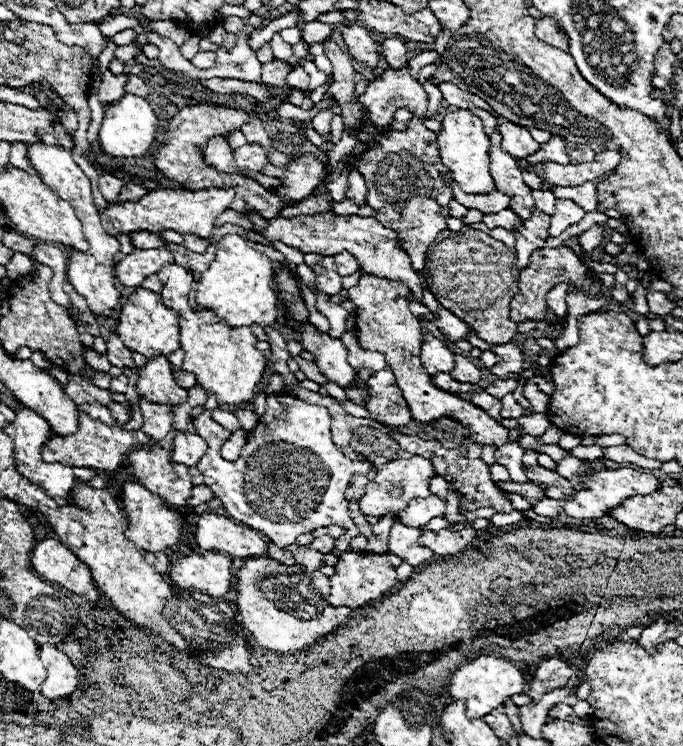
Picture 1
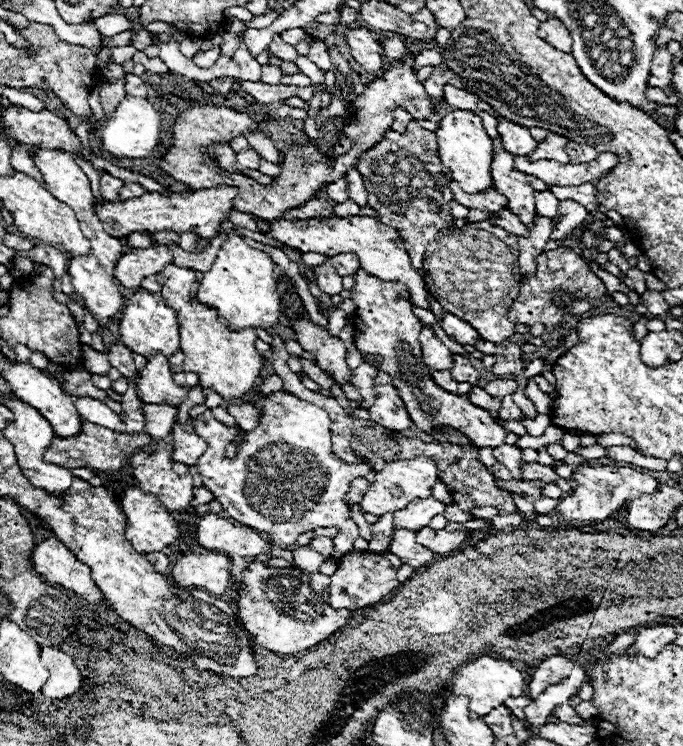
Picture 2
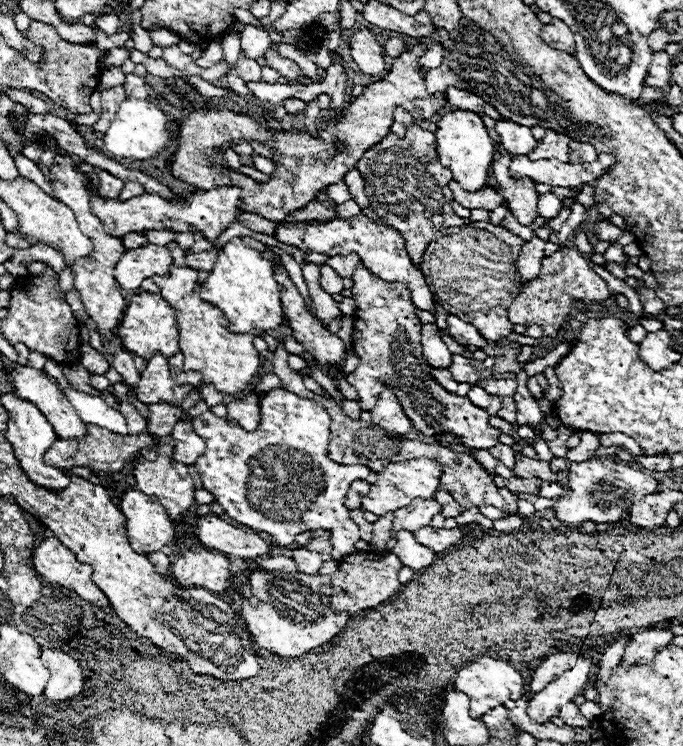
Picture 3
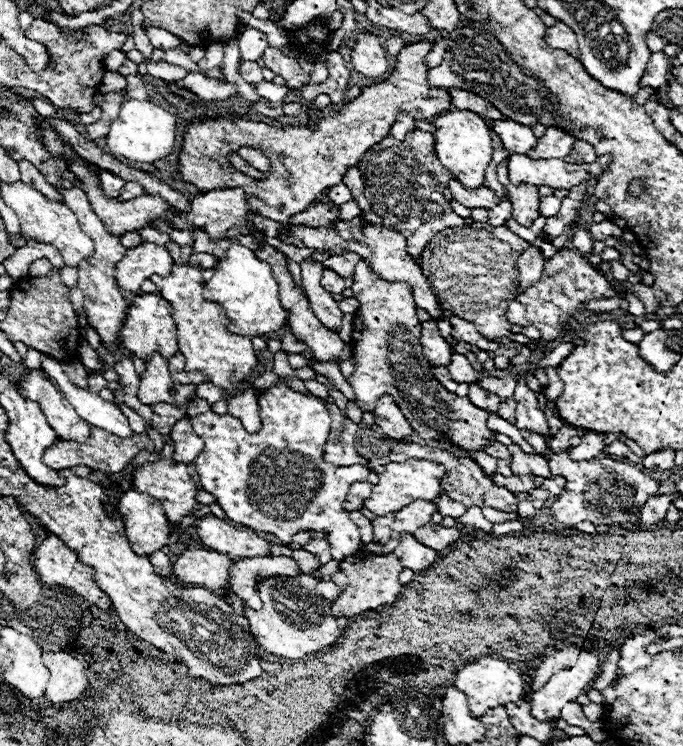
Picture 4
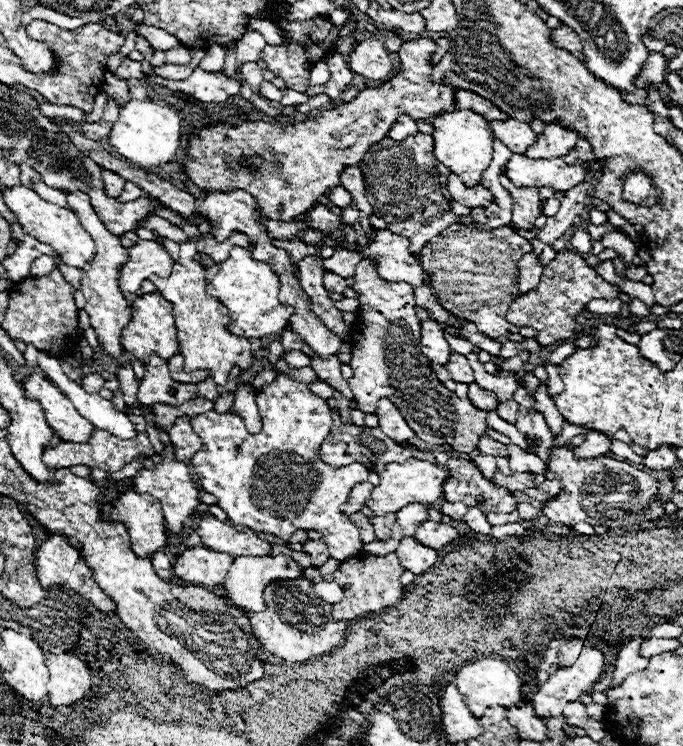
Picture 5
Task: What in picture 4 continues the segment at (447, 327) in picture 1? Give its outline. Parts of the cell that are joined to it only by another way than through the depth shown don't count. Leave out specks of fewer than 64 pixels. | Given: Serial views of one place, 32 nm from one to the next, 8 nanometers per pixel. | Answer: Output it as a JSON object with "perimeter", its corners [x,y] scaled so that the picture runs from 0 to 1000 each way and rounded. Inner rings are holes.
{"perimeter":[[[659,424],[659,437],[662,437],[662,450],[673,458],[685,458],[691,464],[700,464],[703,469],[726,469],[732,464],[729,458],[717,458],[709,450],[703,450],[691,432],[682,432],[671,424]]]}

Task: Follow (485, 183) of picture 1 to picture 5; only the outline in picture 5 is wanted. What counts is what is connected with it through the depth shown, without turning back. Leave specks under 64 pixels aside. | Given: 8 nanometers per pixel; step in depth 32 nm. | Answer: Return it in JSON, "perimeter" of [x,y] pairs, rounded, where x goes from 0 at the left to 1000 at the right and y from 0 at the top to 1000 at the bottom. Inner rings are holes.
{"perimeter":[[[691,147],[647,150],[633,158],[633,169],[635,169],[635,209],[662,231],[668,231],[685,252],[703,247],[703,239],[720,214],[720,177],[714,172],[712,158]]]}

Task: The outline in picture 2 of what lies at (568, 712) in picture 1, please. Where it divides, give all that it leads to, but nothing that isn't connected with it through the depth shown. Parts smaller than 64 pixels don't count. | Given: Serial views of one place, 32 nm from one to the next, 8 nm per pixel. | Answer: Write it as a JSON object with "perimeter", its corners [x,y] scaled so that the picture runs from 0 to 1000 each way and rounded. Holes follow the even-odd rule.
{"perimeter":[[[823,944],[823,946],[817,946],[808,957],[811,957],[817,965],[832,968],[832,971],[855,971],[855,965],[840,954],[840,946],[835,946],[835,944]]]}

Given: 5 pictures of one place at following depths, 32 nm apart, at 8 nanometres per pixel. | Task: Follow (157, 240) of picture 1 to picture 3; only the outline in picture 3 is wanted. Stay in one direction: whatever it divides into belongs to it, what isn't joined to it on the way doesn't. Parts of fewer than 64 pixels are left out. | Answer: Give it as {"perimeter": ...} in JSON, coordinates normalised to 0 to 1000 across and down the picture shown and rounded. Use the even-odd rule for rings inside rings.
{"perimeter":[[[199,311],[199,314],[184,314],[184,316],[179,319],[179,327],[182,327],[184,332],[202,332],[202,330],[214,330],[214,327],[217,327],[217,319],[214,319],[211,314],[205,314],[205,311]]]}

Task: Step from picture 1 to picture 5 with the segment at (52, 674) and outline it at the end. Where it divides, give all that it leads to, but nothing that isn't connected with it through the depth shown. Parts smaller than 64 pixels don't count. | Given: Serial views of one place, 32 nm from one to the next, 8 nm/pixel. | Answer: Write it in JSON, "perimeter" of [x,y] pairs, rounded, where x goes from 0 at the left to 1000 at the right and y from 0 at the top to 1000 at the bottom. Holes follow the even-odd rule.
{"perimeter":[[[67,874],[64,887],[73,898],[73,914],[70,914],[73,944],[102,946],[129,930],[135,912],[120,885],[114,885],[105,877]]]}

